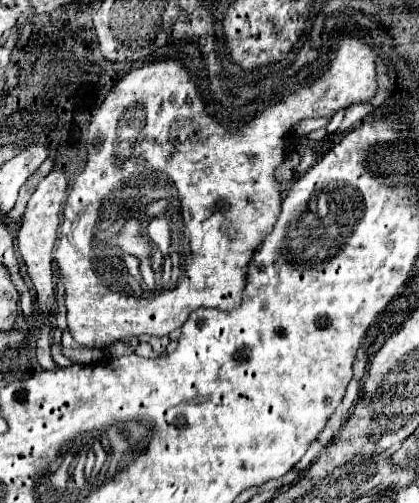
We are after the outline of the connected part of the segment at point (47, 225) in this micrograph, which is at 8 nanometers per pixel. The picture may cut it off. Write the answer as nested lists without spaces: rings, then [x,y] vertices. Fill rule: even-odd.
[[[50,171],[40,185],[36,187],[36,191],[32,193],[32,197],[28,199],[26,211],[20,219],[20,229],[18,229],[18,249],[20,255],[26,263],[28,269],[28,277],[34,283],[36,289],[36,303],[40,309],[40,337],[36,341],[36,359],[44,369],[58,369],[56,363],[50,357],[50,323],[48,317],[54,309],[56,303],[56,295],[54,295],[54,273],[52,273],[52,249],[54,249],[54,241],[56,241],[56,231],[58,231],[58,223],[60,223],[60,213],[62,213],[62,203],[66,201],[66,189],[68,189],[68,181],[66,175],[62,171]]]

